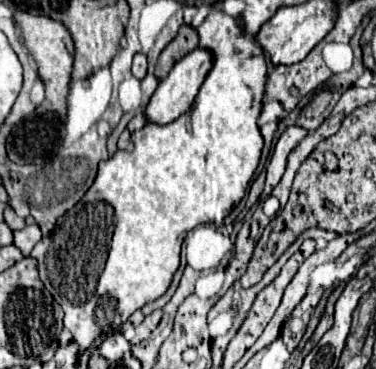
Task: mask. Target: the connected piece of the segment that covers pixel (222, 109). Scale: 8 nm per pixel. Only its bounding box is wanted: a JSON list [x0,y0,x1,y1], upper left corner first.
[46,16,266,352]

